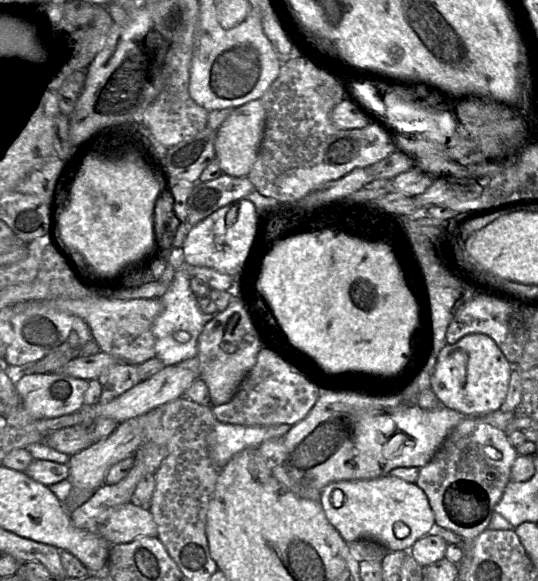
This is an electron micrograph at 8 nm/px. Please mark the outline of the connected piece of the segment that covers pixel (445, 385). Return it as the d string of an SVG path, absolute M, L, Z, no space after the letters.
M480 333L469 334L442 348L431 376L431 390L448 409L464 416L486 415L503 404L513 369L493 339Z

